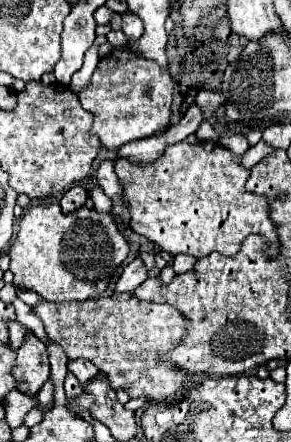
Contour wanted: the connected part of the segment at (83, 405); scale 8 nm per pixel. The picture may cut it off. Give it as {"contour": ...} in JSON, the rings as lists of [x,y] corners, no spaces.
{"contour":[[[82,390],[82,392],[72,400],[72,402],[68,402],[68,406],[70,406],[72,412],[74,412],[74,416],[78,416],[80,412],[90,410],[92,404],[94,404],[94,398],[92,398],[92,394],[86,392],[86,390]]]}

